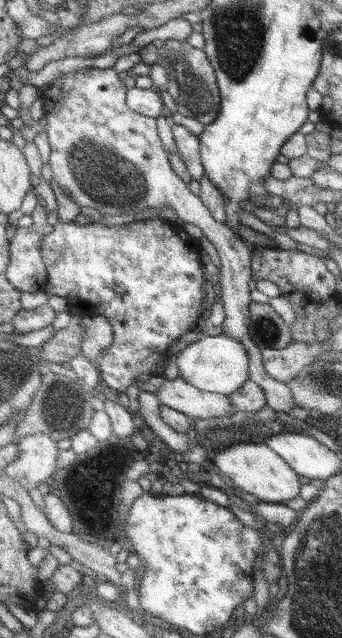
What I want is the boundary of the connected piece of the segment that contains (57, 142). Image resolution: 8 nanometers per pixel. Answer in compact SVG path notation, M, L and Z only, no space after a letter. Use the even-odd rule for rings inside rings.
M86 67L61 74L40 89L37 108L46 120L44 161L52 172L55 189L64 189L70 201L92 207L98 215L130 215L144 209L171 207L178 220L201 229L212 243L220 260L219 286L224 322L221 335L240 343L248 354L248 380L263 392L265 404L275 412L295 407L286 383L272 379L262 369L260 349L248 335L248 281L253 279L249 266L250 251L231 229L212 219L202 200L188 190L188 184L170 168L166 152L156 135L154 118L139 115L125 102L127 88L112 68Z

